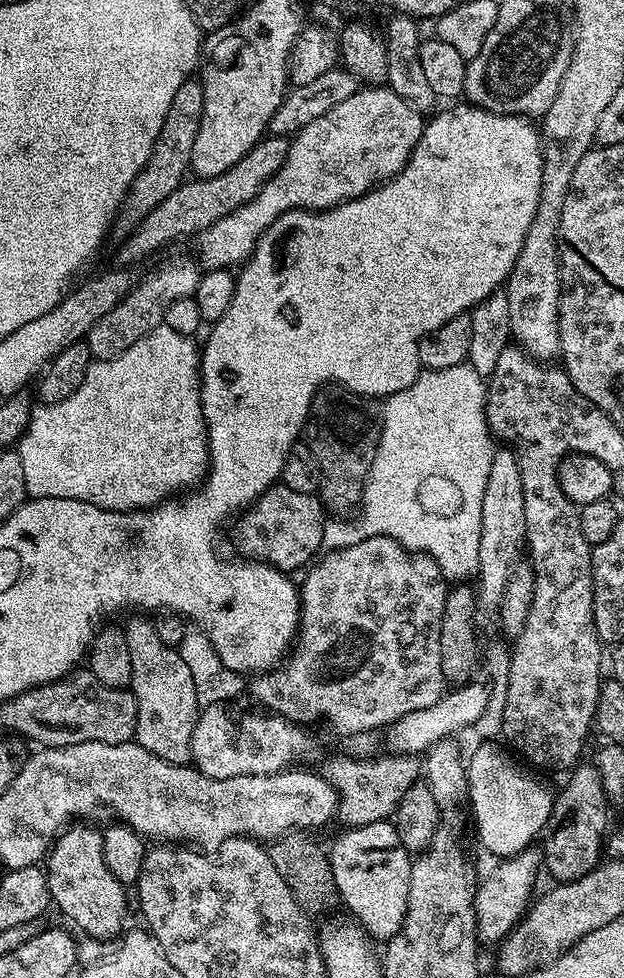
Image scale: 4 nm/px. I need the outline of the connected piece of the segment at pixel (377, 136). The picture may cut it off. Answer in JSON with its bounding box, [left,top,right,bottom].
[199,86,426,270]

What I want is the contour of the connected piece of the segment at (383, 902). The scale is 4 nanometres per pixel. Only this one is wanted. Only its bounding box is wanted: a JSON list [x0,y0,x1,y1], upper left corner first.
[328,820,413,942]

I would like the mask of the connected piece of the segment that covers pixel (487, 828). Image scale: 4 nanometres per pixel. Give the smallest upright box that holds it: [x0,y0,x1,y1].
[467,742,553,858]

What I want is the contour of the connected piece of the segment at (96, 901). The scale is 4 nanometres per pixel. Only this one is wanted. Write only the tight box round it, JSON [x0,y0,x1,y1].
[46,828,126,940]

